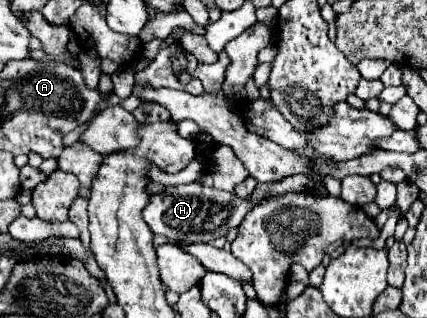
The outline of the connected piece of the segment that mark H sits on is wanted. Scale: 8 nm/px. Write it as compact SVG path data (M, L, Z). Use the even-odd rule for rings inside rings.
M189 183L183 187L167 187L163 195L151 195L149 205L143 209L143 219L155 235L161 235L165 241L175 245L211 243L217 237L225 237L229 229L237 227L255 205L257 201L253 199L241 199L235 193Z

